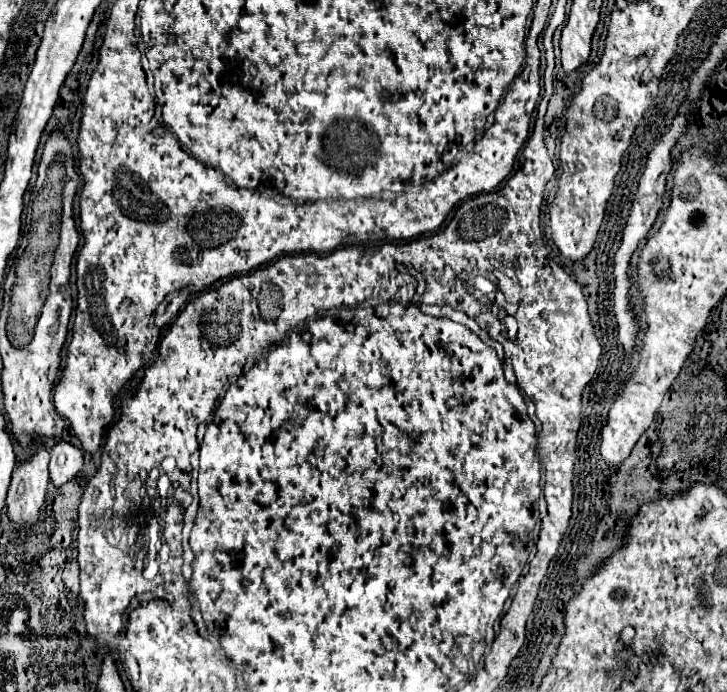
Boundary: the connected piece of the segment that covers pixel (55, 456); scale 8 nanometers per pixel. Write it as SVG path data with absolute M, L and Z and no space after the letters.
M58 442L50 450L50 480L56 488L68 484L82 472L82 450L72 446L70 442Z

